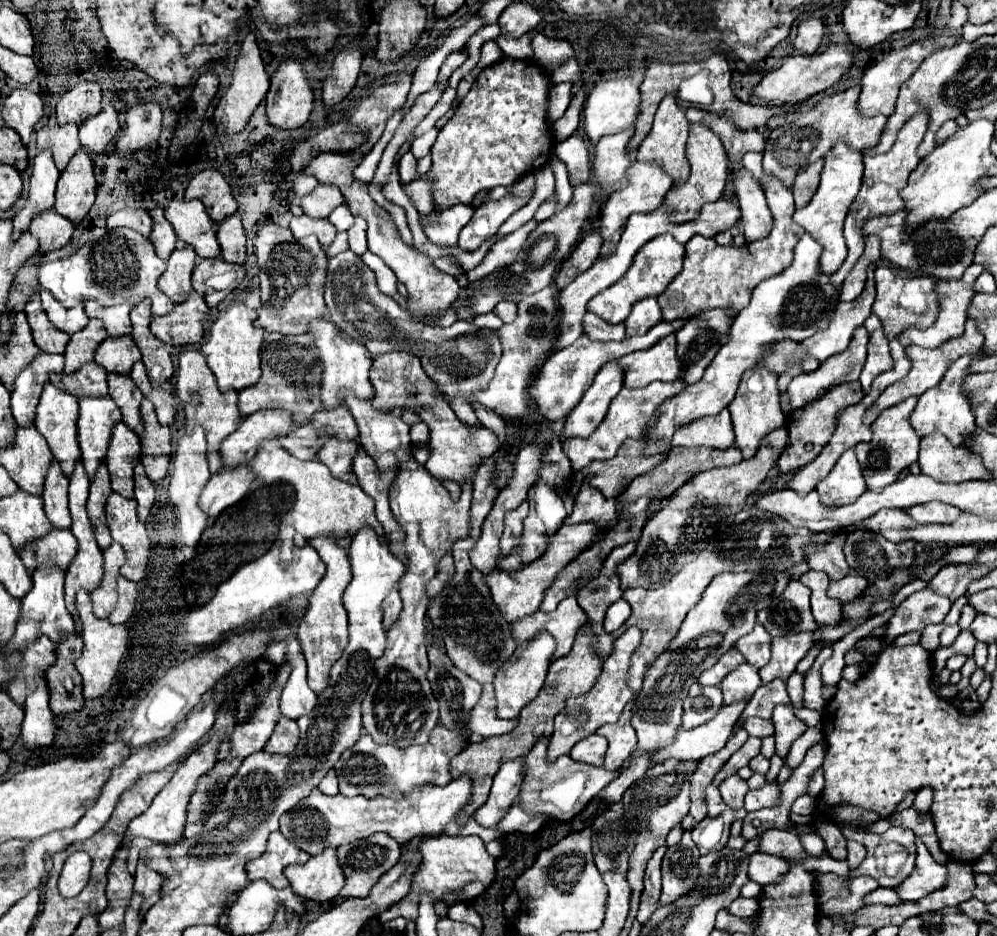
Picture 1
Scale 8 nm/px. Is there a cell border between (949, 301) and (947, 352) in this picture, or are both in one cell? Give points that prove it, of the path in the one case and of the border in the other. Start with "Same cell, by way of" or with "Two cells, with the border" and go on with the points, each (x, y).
Two cells, with the border (905, 348), (910, 347), (910, 345), (919, 345), (920, 347), (935, 349), (950, 339), (961, 337), (965, 331), (967, 318)

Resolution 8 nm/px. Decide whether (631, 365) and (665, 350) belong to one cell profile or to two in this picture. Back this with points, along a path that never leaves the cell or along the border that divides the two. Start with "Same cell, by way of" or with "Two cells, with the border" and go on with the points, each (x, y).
Same cell, by way of (648, 357)

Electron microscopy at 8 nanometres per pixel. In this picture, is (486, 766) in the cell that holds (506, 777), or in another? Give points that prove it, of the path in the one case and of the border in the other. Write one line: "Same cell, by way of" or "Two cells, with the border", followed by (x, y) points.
Two cells, with the border (473, 816), (488, 800), (494, 777), (500, 770), (500, 767), (508, 761), (524, 758)

